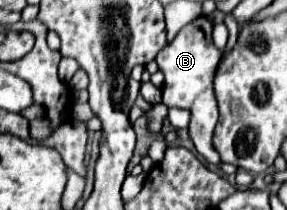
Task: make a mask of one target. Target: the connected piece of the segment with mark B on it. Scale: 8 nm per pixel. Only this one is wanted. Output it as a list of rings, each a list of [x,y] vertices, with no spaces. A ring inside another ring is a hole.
[[[197,17],[195,21],[187,23],[177,37],[173,39],[171,45],[167,45],[163,51],[159,51],[157,55],[157,65],[159,69],[165,73],[165,83],[161,87],[163,91],[163,103],[167,107],[179,107],[179,109],[187,109],[191,113],[191,121],[189,121],[189,137],[195,143],[195,149],[203,155],[203,158],[211,164],[218,165],[220,156],[215,147],[213,147],[213,131],[219,119],[219,111],[217,111],[217,99],[215,99],[215,91],[213,91],[213,75],[215,69],[221,61],[223,51],[217,49],[213,45],[211,39],[211,29],[213,23],[207,17]]]

